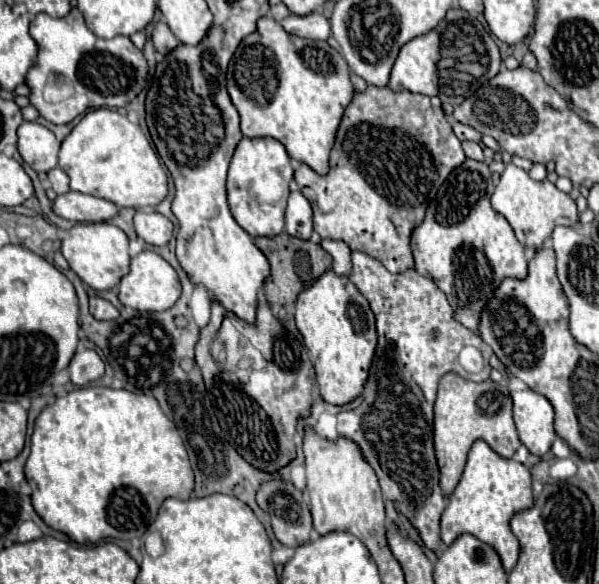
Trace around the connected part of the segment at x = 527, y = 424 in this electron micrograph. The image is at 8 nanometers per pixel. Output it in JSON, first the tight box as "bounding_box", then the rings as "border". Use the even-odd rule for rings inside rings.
{"bounding_box":[511,390,555,456],"border":[[[519,390],[511,392],[513,398],[513,420],[517,426],[519,440],[527,446],[527,450],[535,456],[545,456],[553,444],[555,430],[553,430],[553,406],[551,402],[533,392],[533,390]]]}

